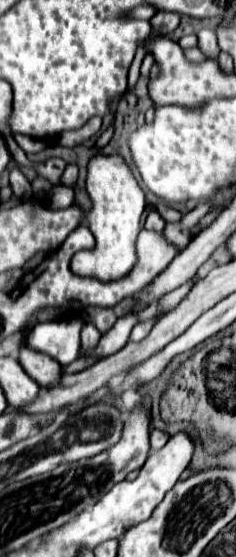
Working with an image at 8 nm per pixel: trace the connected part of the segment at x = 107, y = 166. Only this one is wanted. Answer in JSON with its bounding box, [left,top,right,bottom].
[71,154,145,282]

